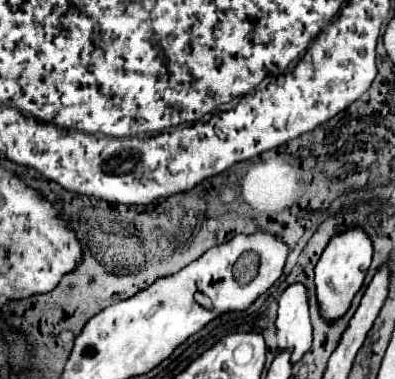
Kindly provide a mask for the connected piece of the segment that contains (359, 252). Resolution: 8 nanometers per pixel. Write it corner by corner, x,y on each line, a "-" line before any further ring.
347,227
345,233
337,233
331,237
329,245
325,247
325,251
315,267
317,299
321,305
321,313
327,321
341,317
349,309
351,299
363,285
371,257
373,257
373,243
363,227

